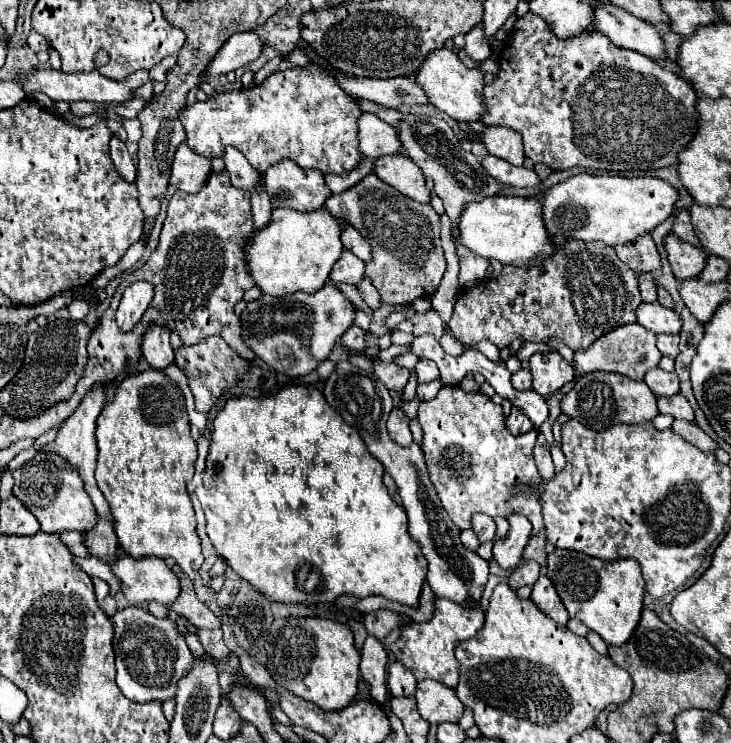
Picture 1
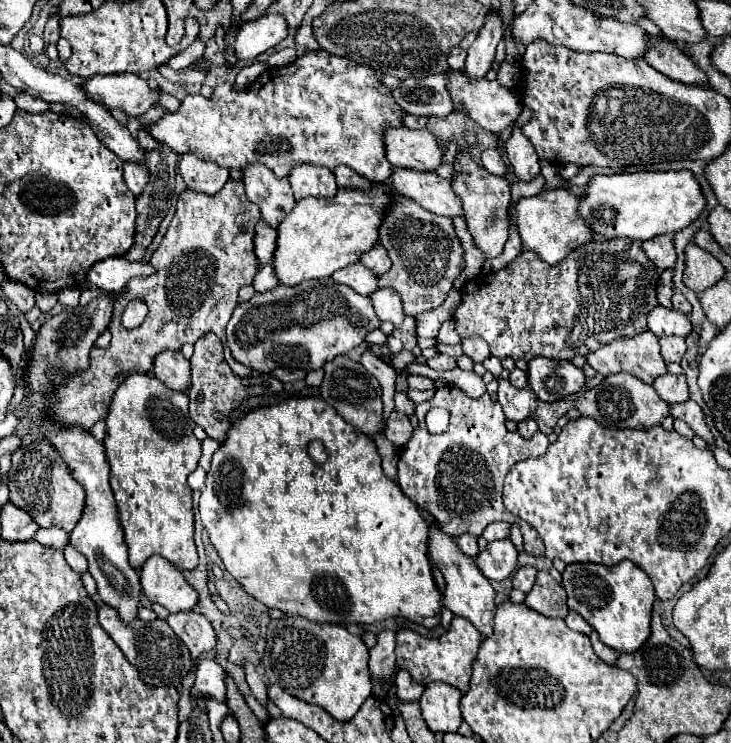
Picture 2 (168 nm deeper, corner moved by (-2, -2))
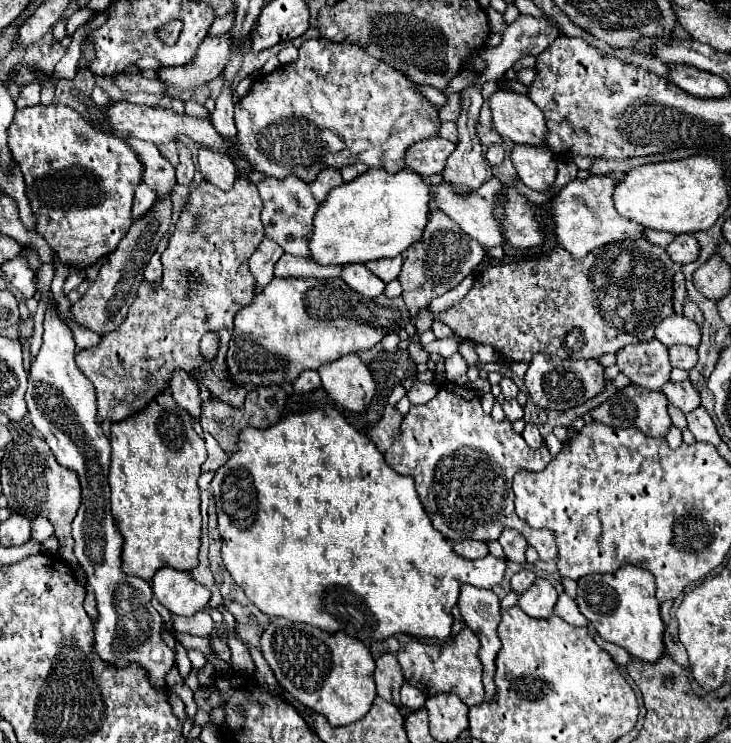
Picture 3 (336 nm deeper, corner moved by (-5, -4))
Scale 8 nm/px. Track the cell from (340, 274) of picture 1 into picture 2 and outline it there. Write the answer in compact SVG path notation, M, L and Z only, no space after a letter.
M352 263L352 265L336 271L332 275L332 279L336 283L352 287L360 295L370 295L370 293L374 293L378 289L376 275L370 269L366 269L362 263Z

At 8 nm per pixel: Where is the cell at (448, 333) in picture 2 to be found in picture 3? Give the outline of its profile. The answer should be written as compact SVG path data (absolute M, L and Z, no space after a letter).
M435 339L433 343L423 346L423 349L429 353L439 353L447 359L453 353L457 353L457 339Z

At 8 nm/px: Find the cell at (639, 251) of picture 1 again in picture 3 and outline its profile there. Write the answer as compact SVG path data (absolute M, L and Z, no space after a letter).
M687 233L687 235L677 235L675 241L667 247L671 259L679 265L685 265L685 263L693 263L697 257L699 257L699 241L695 239L693 233Z

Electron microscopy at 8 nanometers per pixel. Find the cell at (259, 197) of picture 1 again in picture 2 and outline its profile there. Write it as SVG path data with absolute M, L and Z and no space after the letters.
M258 221L256 223L256 239L254 239L254 253L260 261L260 265L270 263L272 253L276 249L276 229L272 229L266 221Z

